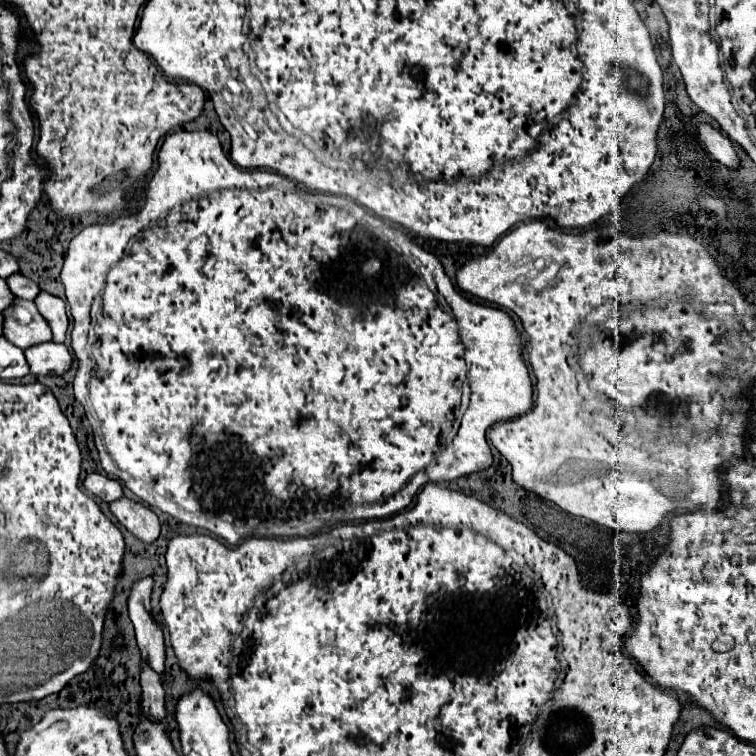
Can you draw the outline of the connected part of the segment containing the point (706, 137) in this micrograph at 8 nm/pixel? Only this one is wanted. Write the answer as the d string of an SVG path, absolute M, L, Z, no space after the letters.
M699 124L697 132L699 132L699 138L705 144L707 152L715 160L719 160L721 164L725 164L731 170L739 170L741 168L741 158L737 156L735 148L733 148L733 142L727 136L723 136L719 130L711 128L709 124Z

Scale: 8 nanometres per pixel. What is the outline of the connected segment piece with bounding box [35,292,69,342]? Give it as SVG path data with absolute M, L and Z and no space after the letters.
M41 292L37 296L35 304L37 304L37 310L41 312L41 316L49 322L51 332L53 332L53 340L55 342L65 342L65 334L67 334L67 328L69 328L65 302L57 296Z

